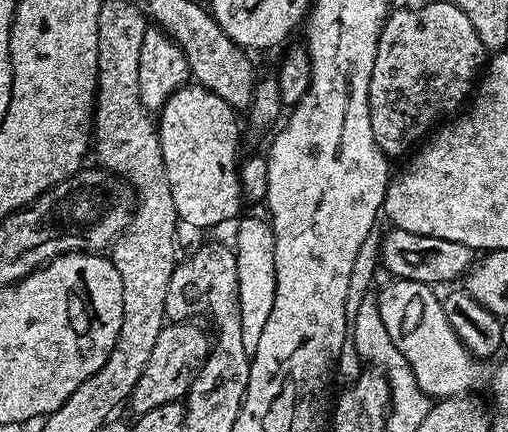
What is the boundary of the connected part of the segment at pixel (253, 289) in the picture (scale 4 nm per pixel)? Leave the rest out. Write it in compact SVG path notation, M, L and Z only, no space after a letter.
M241 217L232 242L237 254L237 285L240 286L241 334L245 353L250 357L256 352L261 331L275 305L275 234L273 225L256 217Z

